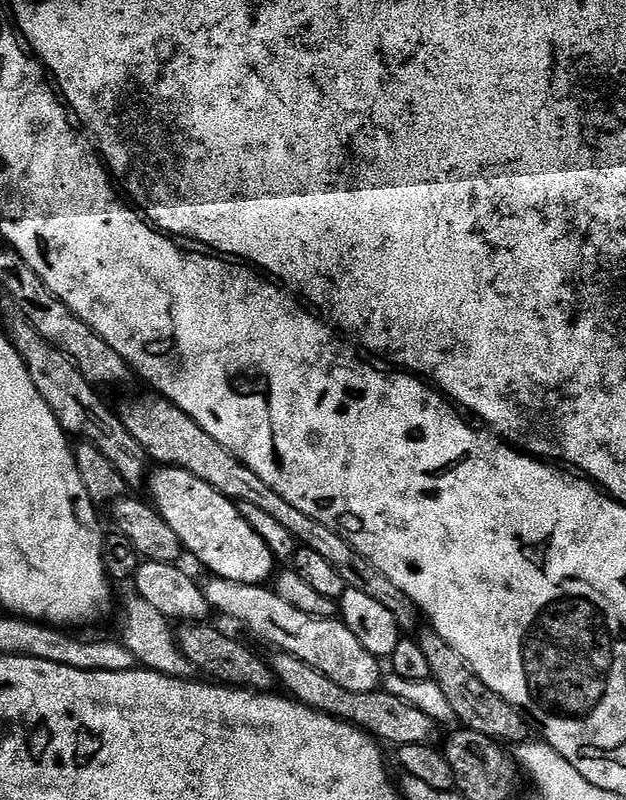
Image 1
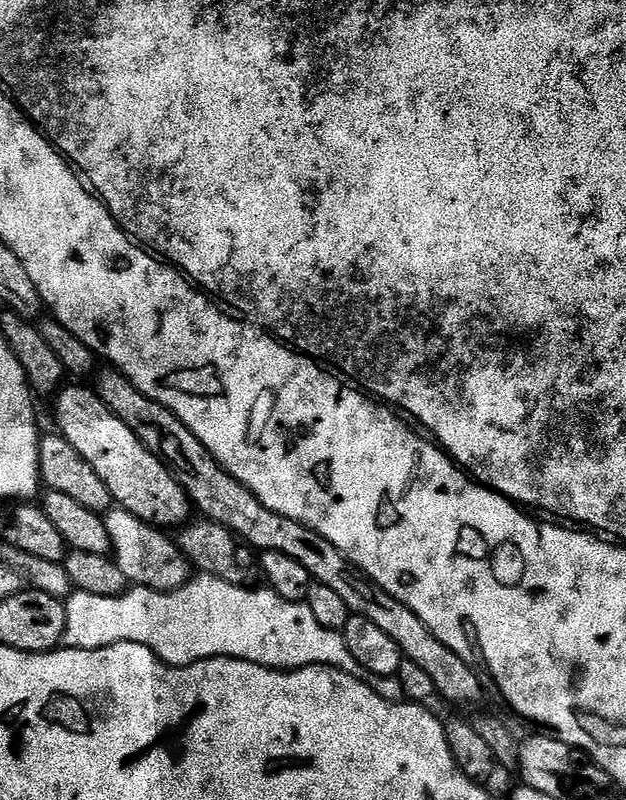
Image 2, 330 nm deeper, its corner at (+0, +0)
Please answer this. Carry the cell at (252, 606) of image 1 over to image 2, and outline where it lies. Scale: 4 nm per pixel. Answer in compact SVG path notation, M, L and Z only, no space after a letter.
M119 506L113 507L103 519L106 534L112 543L111 555L129 585L153 588L155 592L173 592L174 589L188 583L189 562L180 552L177 541L168 537L171 535L144 520L139 520L134 514Z

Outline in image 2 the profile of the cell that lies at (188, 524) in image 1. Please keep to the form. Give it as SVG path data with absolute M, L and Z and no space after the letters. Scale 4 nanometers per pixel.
M61 387L55 397L55 399L57 398L56 424L60 427L57 428L59 435L64 436L70 442L70 446L74 446L74 450L78 450L78 454L82 454L82 458L86 458L86 462L90 462L90 466L94 466L94 474L98 474L98 478L102 478L102 482L106 482L113 501L130 514L134 514L139 520L144 520L147 524L161 530L172 530L168 528L174 527L173 529L175 529L177 526L183 525L189 519L190 501L180 483L168 471L167 464L163 464L138 439L134 430L130 430L130 426L126 426L126 422L122 422L100 401L99 395L93 389L91 392L88 388L68 387Z

